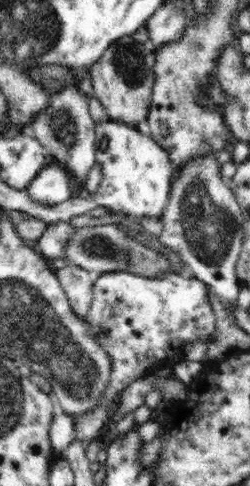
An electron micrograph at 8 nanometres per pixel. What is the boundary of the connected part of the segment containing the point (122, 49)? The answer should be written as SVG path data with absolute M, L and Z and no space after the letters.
M121 37L111 42L91 67L90 75L94 95L103 108L107 110L107 118L117 120L138 129L141 121L148 116L152 100L152 87L155 79L154 50L149 43L139 43L133 37Z

